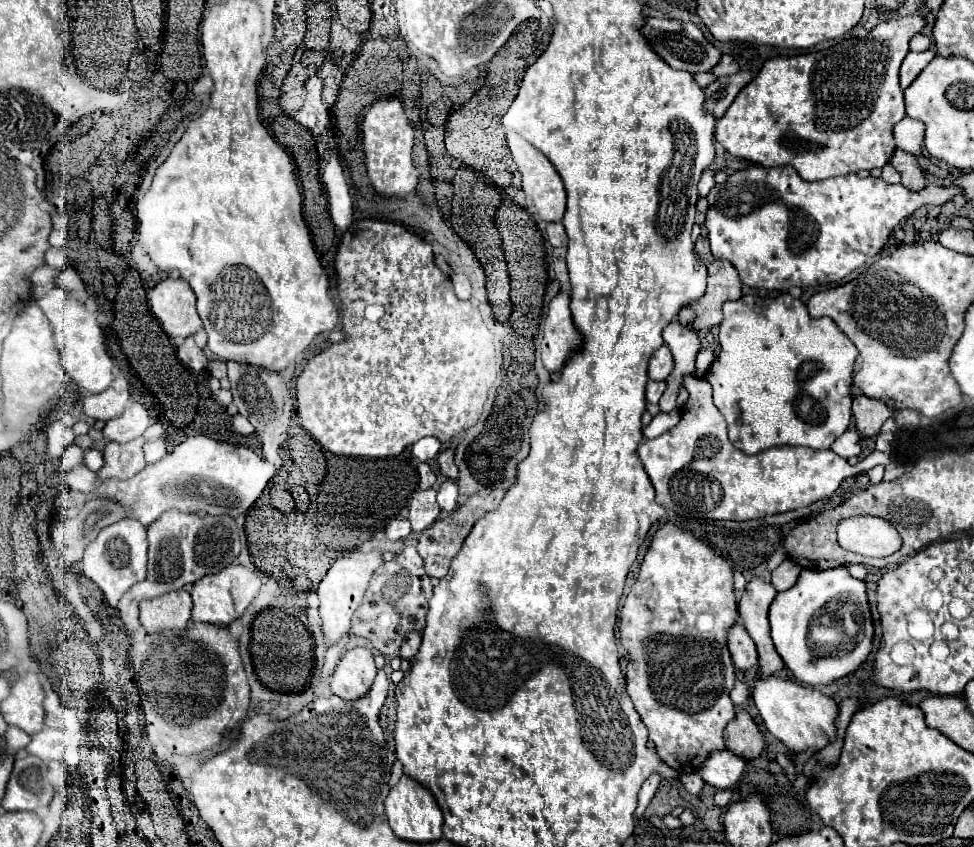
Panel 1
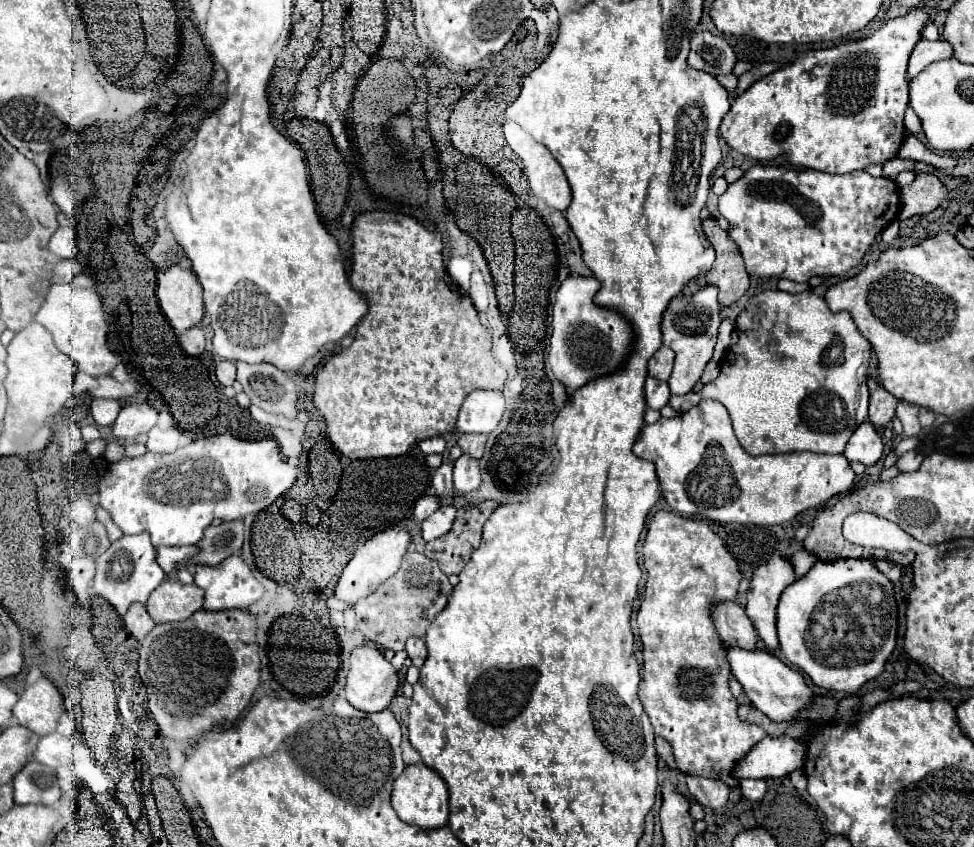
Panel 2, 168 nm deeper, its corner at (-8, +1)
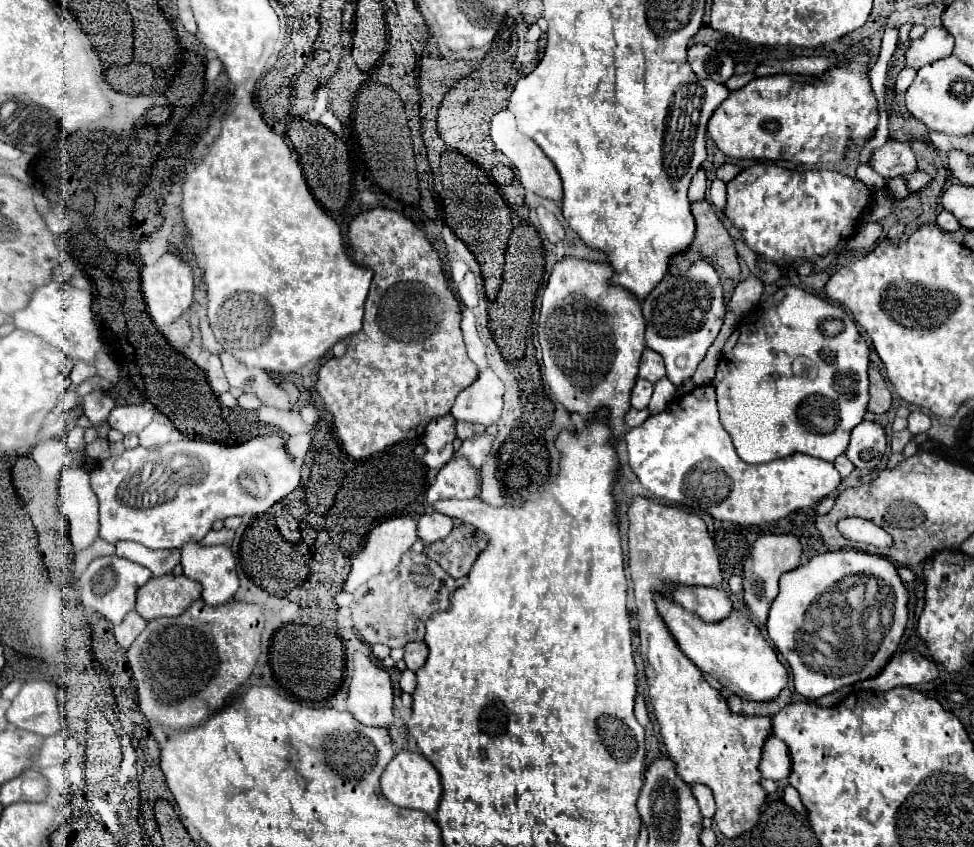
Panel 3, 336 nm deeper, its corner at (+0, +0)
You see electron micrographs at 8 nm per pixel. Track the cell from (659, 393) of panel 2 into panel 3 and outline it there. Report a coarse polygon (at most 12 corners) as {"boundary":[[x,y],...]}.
{"boundary":[[638,378],[632,388],[632,406],[648,408],[654,384]]}

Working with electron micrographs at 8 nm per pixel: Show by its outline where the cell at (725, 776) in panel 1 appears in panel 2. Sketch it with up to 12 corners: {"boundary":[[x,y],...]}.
{"boundary":[[764,737],[734,765],[732,779],[786,777],[806,747]]}

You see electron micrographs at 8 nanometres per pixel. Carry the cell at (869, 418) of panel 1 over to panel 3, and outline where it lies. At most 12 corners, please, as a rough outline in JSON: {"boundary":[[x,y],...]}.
{"boundary":[[870,366],[868,412],[890,410],[892,394],[878,366]]}

